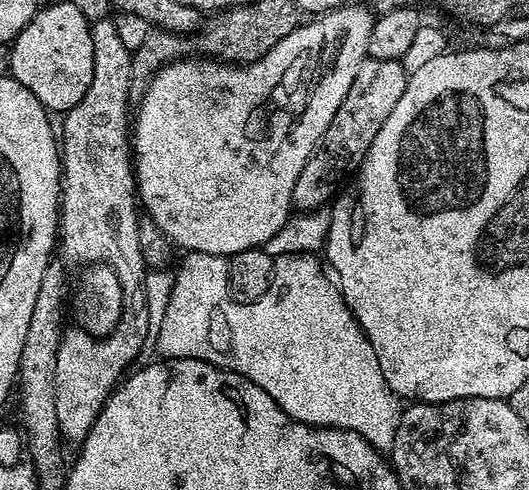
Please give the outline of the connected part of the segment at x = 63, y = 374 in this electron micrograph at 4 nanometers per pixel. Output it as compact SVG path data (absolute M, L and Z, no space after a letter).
M94 20L92 27L95 71L91 75L91 87L87 87L87 95L64 114L62 121L65 122L59 125L59 249L70 262L110 265L117 272L125 307L121 311L121 321L108 337L94 337L81 327L64 330L55 363L55 411L62 438L74 443L85 440L109 396L126 376L128 365L140 355L145 340L151 337L149 305L145 302L147 266L141 249L143 225L137 222L139 198L131 156L129 88L133 78L133 54L123 47L116 20Z

